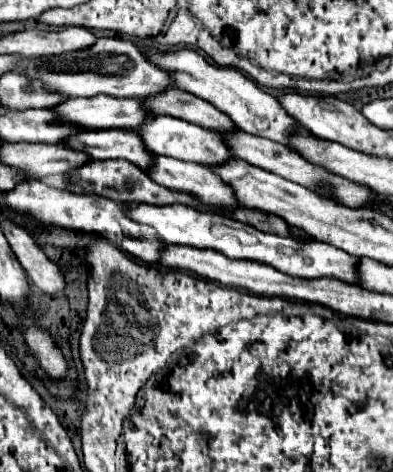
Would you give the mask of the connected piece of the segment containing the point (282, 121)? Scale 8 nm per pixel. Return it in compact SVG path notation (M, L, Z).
M141 48L141 54L145 54L147 60L155 62L155 66L163 66L165 70L171 70L171 78L175 78L177 88L183 88L211 102L215 108L223 110L223 114L227 114L235 122L235 126L239 126L249 134L285 144L287 134L295 130L295 126L299 126L291 116L287 116L287 112L281 108L275 96L263 92L251 78L247 78L235 68L221 68L217 64L211 64L201 54L189 48L181 48L175 52L155 52L151 48Z

